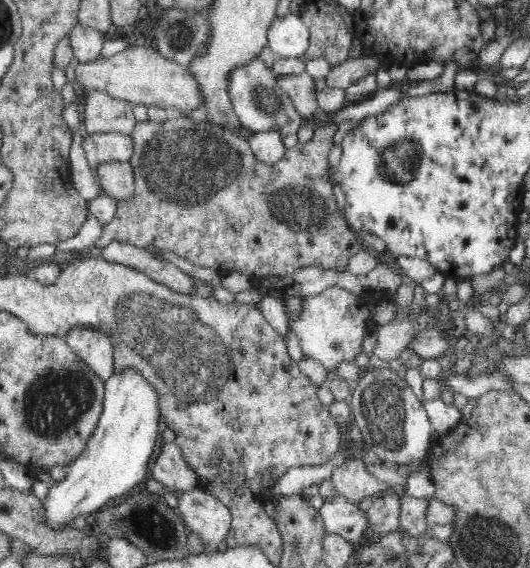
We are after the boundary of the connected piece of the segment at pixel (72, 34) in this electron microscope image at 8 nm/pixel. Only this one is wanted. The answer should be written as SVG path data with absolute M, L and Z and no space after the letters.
M78 22L67 35L69 46L73 50L74 57L79 62L89 62L97 59L101 53L105 37L102 32Z

